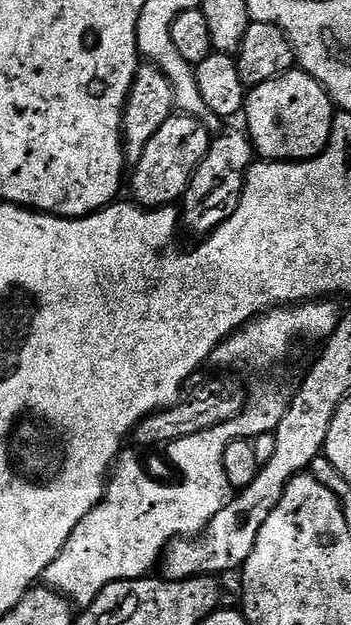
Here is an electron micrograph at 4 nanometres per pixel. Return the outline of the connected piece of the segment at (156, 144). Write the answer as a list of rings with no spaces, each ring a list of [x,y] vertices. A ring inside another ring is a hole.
[[[172,114],[153,134],[149,146],[141,152],[141,158],[133,165],[129,176],[130,199],[140,208],[166,208],[182,201],[191,176],[197,170],[201,158],[209,150],[213,139],[212,129],[207,128],[196,116]]]

